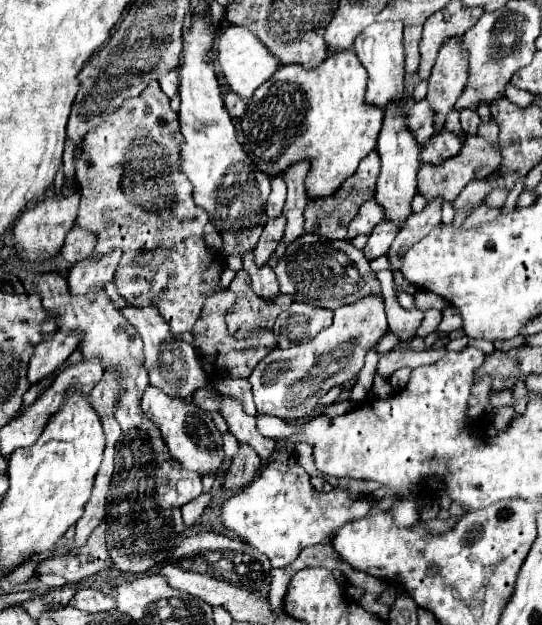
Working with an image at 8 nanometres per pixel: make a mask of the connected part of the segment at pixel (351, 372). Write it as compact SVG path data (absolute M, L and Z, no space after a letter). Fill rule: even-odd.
M366 296L350 306L334 310L330 328L318 332L308 344L296 344L288 350L272 350L248 376L258 414L278 416L282 420L310 418L318 400L332 388L356 378L364 366L364 356L388 332L384 298Z

